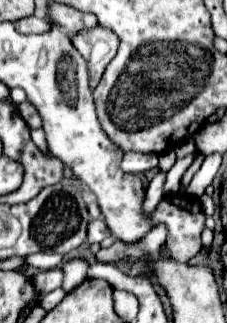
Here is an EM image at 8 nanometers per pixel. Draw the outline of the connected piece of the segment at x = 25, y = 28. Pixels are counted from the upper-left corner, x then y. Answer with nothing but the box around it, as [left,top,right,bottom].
[16,16,50,34]

